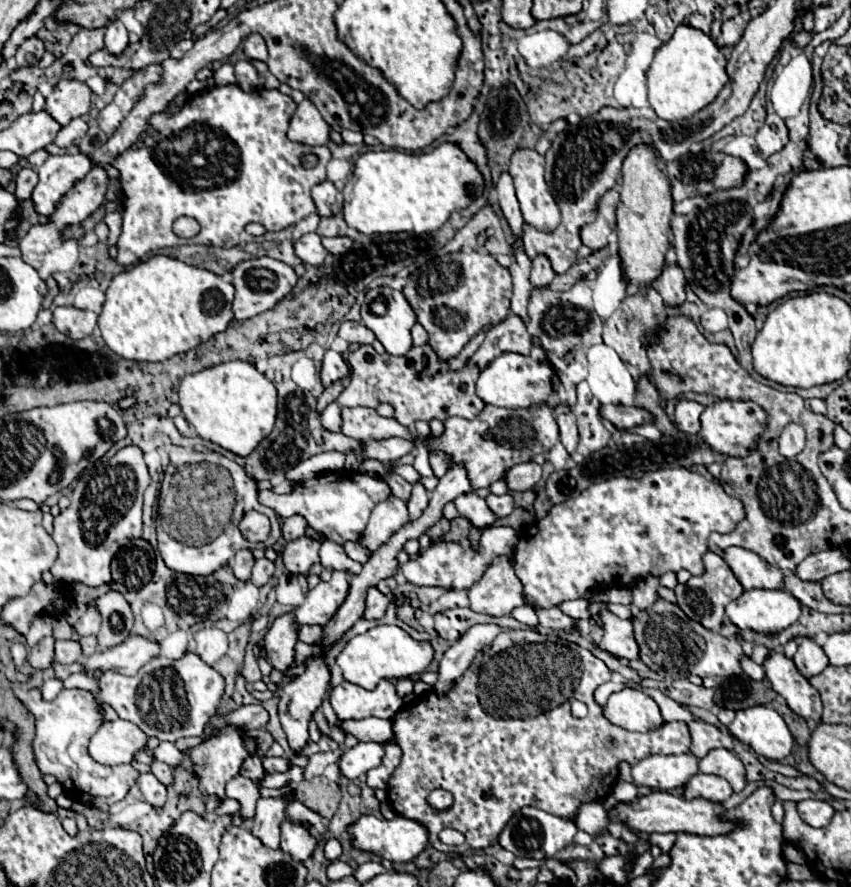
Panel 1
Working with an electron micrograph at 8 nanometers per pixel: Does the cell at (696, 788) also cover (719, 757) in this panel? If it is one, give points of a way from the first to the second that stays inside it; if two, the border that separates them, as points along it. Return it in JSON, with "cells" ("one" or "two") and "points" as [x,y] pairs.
{"cells":"two","points":[[700,773],[717,774],[718,776],[725,778],[732,785],[734,793]]}

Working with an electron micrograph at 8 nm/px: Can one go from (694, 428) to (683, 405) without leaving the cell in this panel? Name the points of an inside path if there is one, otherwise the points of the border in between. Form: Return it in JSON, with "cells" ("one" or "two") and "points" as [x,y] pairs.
{"cells":"one","points":[[688,429]]}

